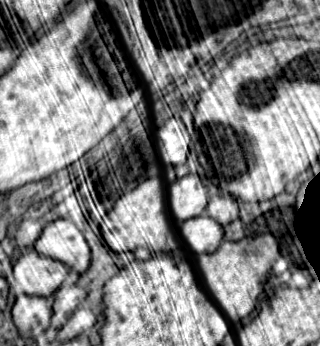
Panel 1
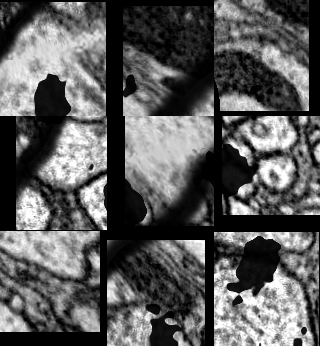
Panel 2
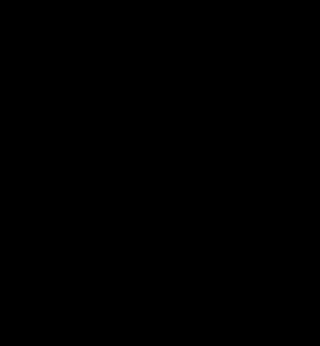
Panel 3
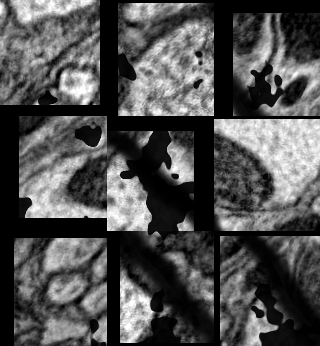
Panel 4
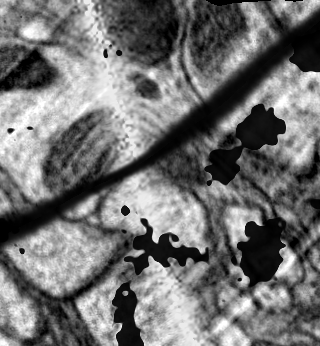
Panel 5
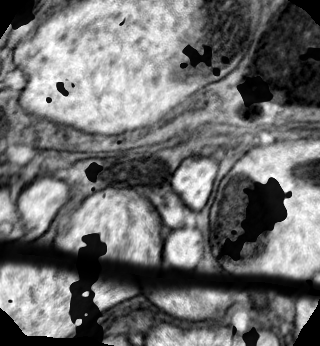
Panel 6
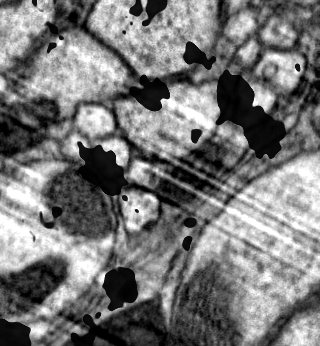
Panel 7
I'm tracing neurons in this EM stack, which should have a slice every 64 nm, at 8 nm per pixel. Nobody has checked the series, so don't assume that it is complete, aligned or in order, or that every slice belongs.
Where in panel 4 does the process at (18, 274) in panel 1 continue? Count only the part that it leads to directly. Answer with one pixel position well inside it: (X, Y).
(71, 248)

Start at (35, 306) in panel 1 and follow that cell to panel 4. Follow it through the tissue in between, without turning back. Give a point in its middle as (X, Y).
(64, 290)

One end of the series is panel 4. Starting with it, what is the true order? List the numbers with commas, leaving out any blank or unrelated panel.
4, 5, 6, 7, 2, 1

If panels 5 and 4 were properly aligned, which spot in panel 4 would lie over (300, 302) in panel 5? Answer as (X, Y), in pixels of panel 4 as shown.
(31, 300)

